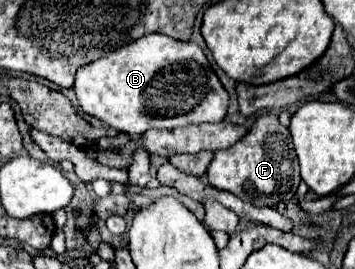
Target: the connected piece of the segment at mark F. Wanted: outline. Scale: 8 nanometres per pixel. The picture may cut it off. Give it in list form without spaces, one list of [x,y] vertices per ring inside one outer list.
[[[261,114],[237,144],[215,152],[207,170],[207,180],[217,190],[231,192],[255,206],[275,206],[277,202],[291,200],[301,176],[289,130],[281,126],[275,114]]]

